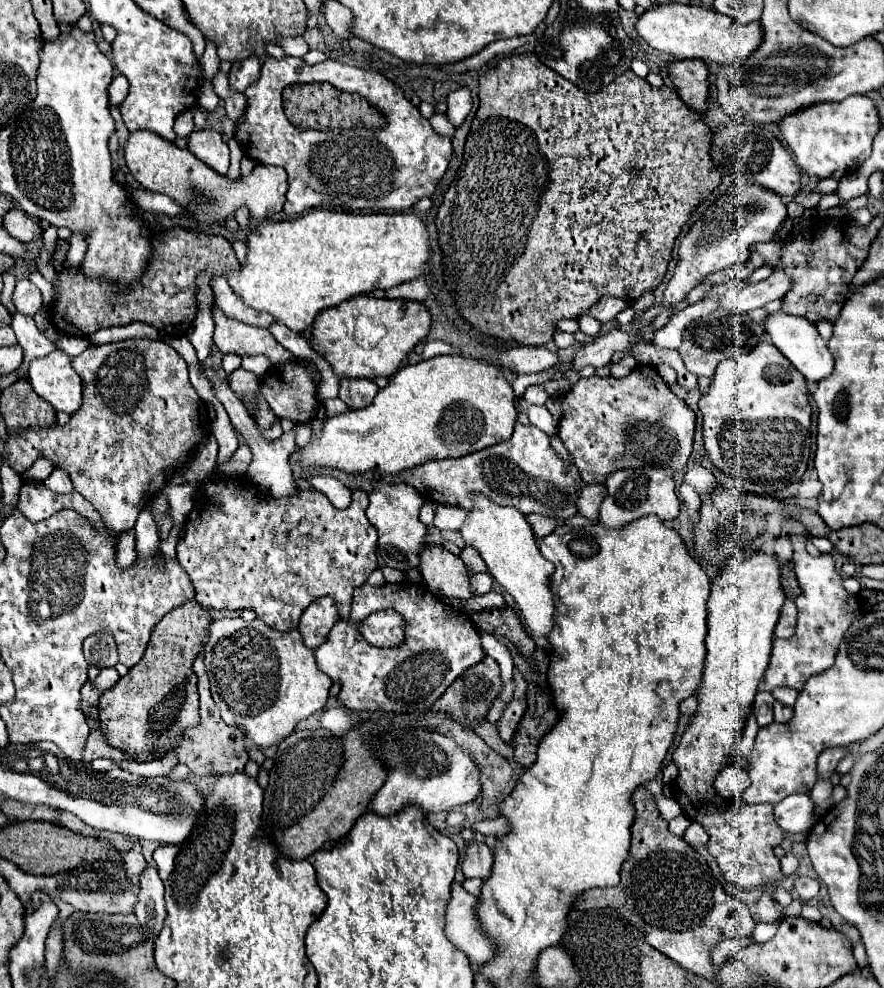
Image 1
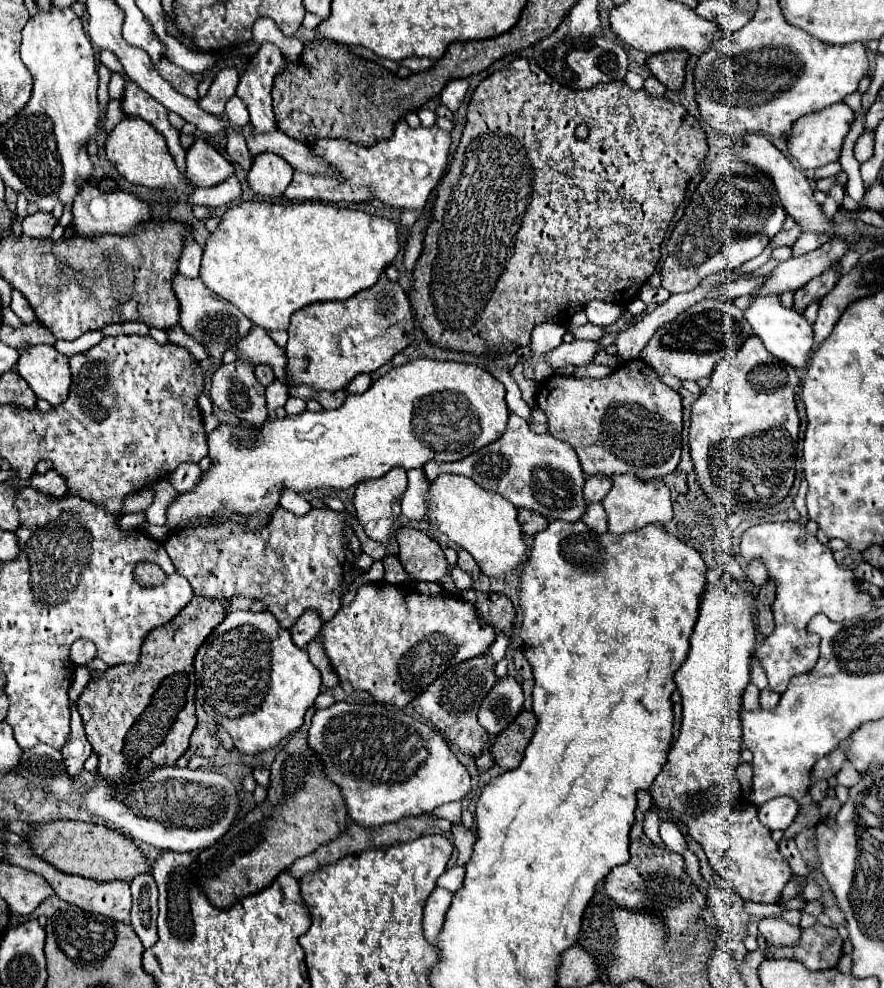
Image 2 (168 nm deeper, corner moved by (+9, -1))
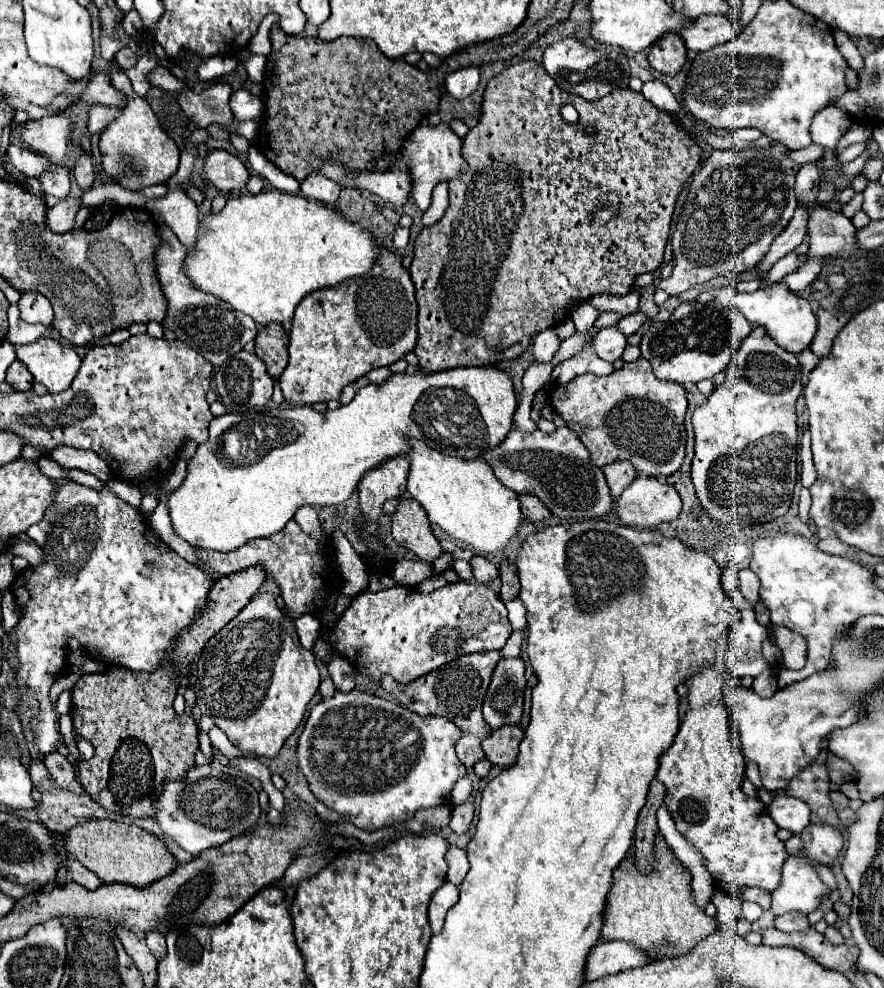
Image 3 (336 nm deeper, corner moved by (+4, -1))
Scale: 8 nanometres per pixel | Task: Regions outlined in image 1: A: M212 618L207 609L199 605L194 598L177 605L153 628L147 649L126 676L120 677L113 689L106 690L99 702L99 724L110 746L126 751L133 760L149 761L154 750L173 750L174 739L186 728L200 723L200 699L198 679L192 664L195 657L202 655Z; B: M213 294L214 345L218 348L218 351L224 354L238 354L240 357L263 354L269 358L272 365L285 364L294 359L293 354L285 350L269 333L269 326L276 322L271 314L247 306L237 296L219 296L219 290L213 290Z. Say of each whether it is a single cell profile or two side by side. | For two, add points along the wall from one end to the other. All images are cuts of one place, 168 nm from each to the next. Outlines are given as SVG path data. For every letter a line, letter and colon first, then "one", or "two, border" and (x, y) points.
A: one
B: two, border (214, 306), (216, 305), (227, 315), (238, 321), (268, 329)

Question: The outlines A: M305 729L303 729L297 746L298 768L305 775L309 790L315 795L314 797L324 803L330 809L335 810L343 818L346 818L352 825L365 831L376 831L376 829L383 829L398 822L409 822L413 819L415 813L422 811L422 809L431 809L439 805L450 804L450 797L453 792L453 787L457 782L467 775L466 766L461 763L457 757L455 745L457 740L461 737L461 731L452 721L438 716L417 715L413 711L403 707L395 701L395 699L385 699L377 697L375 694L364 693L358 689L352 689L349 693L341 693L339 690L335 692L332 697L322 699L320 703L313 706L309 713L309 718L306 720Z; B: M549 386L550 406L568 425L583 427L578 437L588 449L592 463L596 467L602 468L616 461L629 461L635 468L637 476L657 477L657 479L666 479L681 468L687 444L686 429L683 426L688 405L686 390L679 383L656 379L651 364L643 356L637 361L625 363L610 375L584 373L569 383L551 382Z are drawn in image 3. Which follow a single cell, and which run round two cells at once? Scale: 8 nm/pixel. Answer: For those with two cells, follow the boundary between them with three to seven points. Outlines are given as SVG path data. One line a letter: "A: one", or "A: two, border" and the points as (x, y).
A: one
B: one

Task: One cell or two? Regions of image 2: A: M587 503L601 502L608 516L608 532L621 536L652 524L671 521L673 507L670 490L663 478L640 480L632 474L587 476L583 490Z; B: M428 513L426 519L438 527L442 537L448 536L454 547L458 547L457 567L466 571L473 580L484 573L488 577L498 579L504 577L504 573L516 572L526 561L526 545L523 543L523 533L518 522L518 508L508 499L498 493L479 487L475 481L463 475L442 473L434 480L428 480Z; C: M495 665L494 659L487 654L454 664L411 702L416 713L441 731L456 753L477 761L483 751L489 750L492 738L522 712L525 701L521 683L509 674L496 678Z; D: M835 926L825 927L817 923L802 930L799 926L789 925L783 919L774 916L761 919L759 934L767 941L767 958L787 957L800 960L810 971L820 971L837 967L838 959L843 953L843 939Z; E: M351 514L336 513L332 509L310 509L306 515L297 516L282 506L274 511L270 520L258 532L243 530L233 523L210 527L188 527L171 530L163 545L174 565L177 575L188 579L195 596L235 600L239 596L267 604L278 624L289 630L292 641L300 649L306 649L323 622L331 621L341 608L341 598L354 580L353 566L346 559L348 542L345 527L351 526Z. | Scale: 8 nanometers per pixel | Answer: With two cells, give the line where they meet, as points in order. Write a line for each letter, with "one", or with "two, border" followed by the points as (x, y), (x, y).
A: two, border (611, 477), (611, 488), (602, 501)
B: two, border (458, 549), (465, 549), (482, 573)
C: two, border (497, 678), (479, 704), (476, 713), (477, 721), (491, 738)
D: two, border (803, 930), (799, 940), (789, 946), (781, 947), (771, 943), (767, 944)
E: two, border (322, 622), (314, 611), (305, 611), (289, 630)

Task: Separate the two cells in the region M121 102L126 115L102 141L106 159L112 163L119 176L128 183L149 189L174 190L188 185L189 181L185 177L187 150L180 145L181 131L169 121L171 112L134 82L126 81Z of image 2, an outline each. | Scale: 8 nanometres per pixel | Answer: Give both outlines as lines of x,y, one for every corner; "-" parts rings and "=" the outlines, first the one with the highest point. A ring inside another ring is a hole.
126,81
121,102
126,115
136,115
138,118
144,119
166,138
168,150
170,150
181,176
185,176
187,150
180,145
181,131
174,128
169,121
171,112
134,82
=
125,115
124,119
104,138
106,139
102,142
106,159
112,163
119,176
126,179
128,183
163,190
183,188
189,184
187,177
181,176
168,150
166,138
144,119
136,115

